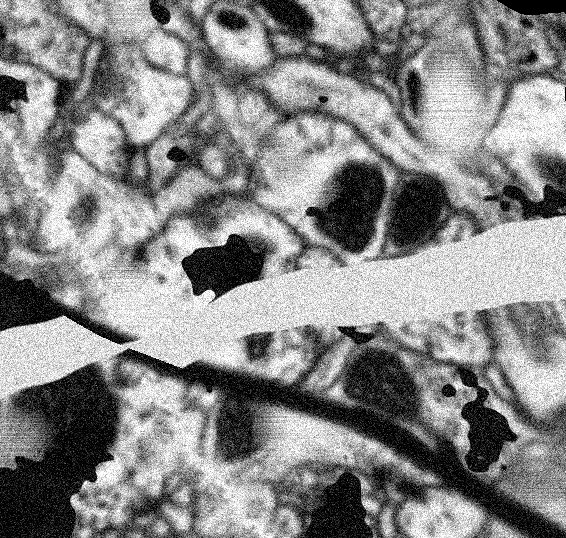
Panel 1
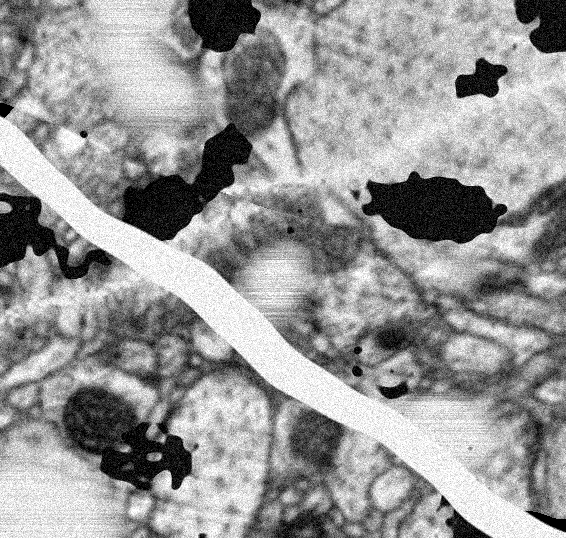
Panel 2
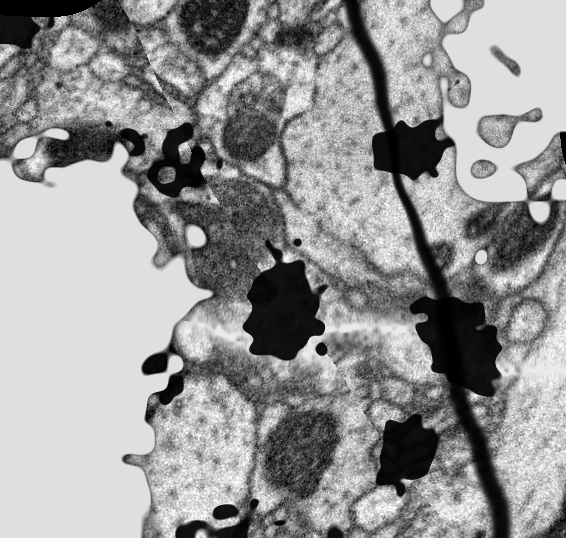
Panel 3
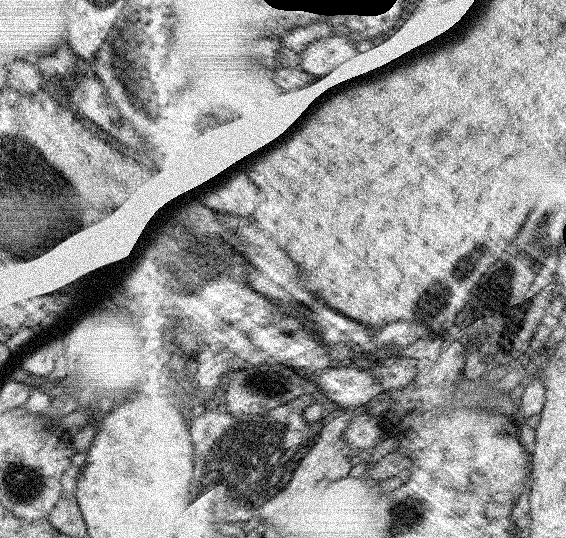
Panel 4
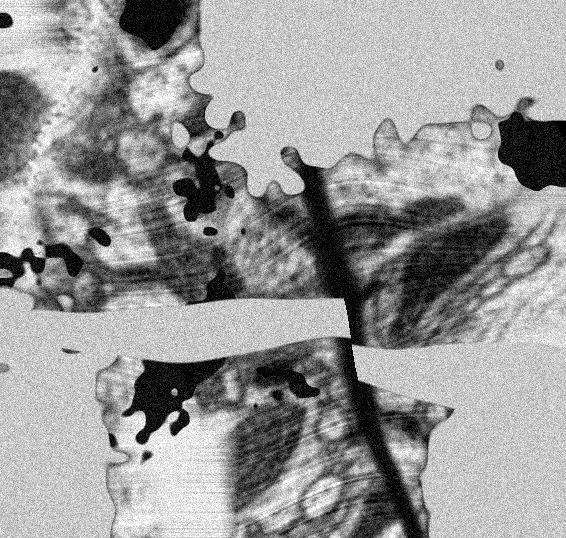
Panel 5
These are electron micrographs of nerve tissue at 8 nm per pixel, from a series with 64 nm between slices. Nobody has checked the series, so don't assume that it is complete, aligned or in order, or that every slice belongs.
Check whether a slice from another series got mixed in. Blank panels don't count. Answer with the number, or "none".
1

